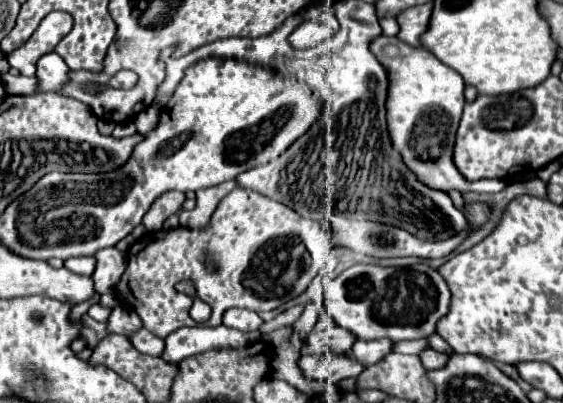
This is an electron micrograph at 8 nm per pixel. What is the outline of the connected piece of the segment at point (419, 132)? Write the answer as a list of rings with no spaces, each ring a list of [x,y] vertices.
[[[379,35],[371,41],[371,53],[379,59],[379,63],[387,69],[389,77],[389,93],[387,93],[387,127],[393,147],[401,153],[403,163],[427,185],[439,191],[457,189],[461,193],[497,193],[507,183],[499,179],[483,179],[483,181],[467,181],[459,175],[453,163],[453,147],[455,133],[463,113],[463,77],[437,61],[431,53],[421,47],[411,47],[397,37]]]

